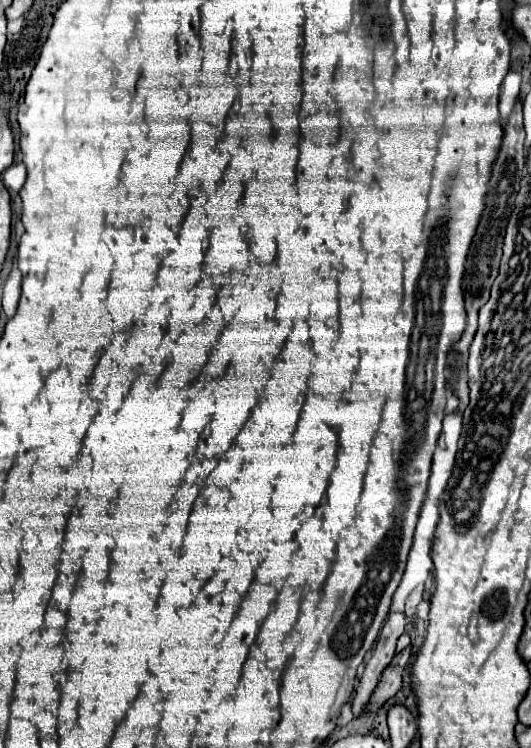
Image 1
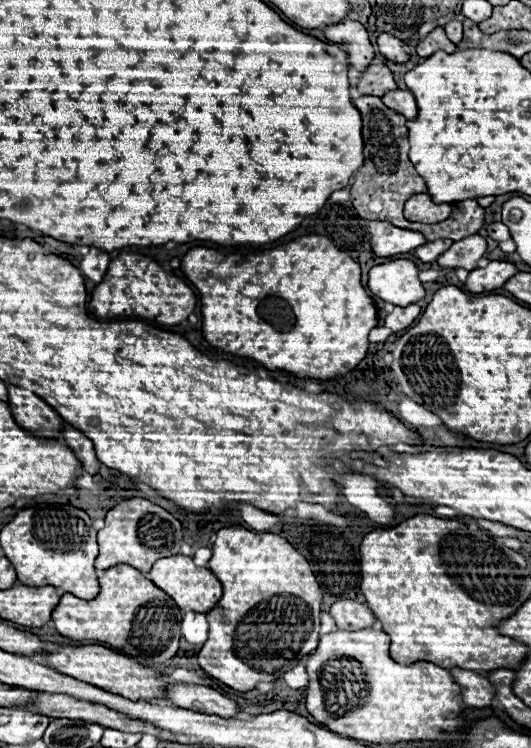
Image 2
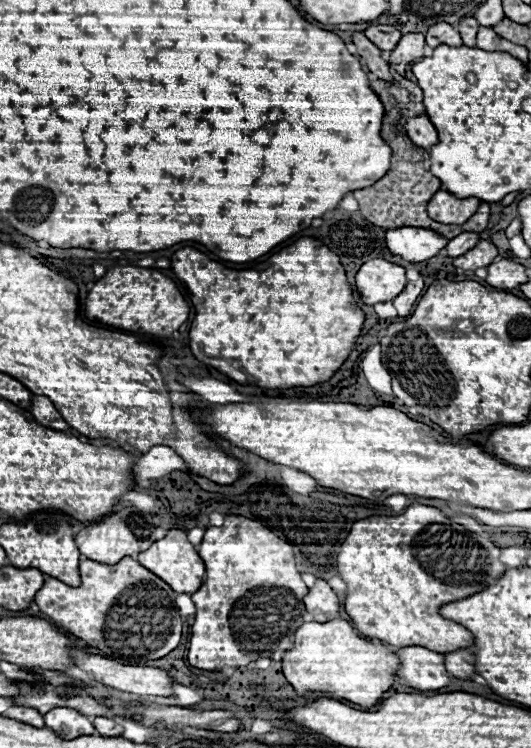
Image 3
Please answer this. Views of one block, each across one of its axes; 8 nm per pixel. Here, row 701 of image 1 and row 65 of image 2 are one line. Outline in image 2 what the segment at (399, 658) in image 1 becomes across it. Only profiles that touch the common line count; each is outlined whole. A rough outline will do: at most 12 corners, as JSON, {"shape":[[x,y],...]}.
{"shape":[[370,64],[362,72],[358,90],[382,96],[398,90],[386,64]]}

